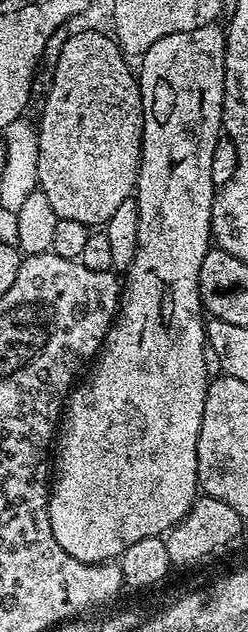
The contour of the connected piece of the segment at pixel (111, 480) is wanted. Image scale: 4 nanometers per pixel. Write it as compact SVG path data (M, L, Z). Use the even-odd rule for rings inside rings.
M200 25L192 29L192 31L182 31L181 33L173 33L169 37L165 37L161 43L154 43L149 50L147 50L143 56L141 56L140 67L137 67L137 78L139 80L139 88L141 89L141 97L143 98L143 152L139 158L139 176L135 182L135 190L133 192L133 198L135 200L135 207L139 211L137 213L137 235L135 241L135 256L131 261L131 266L127 268L125 272L125 282L121 287L121 306L118 308L117 314L111 324L111 327L107 330L107 337L103 341L103 346L97 355L97 362L95 368L91 371L91 380L88 381L84 387L76 386L74 390L70 392L69 398L65 403L65 423L67 419L67 436L63 440L60 438L57 443L57 455L59 451L59 480L54 480L53 494L50 496L49 502L46 506L49 517L51 518L51 528L53 529L53 537L57 537L57 545L61 545L61 549L65 549L65 553L69 557L78 559L80 563L84 565L103 565L108 561L106 559L118 560L129 549L129 545L137 545L137 541L145 541L146 539L154 539L162 536L164 533L171 530L175 524L180 523L188 513L191 512L191 507L195 503L197 498L197 492L200 490L199 486L199 474L197 473L197 437L199 436L199 429L201 427L201 417L203 416L203 409L205 407L205 397L207 396L207 385L209 382L209 376L205 369L205 357L203 356L203 349L205 346L205 315L201 310L201 304L199 302L199 274L201 273L201 261L205 261L205 253L212 246L213 240L211 237L211 206L215 200L216 186L213 181L213 149L217 145L217 141L221 138L221 132L223 131L223 86L225 85L225 49L227 48L227 36L224 28L220 27L206 27L206 25Z

